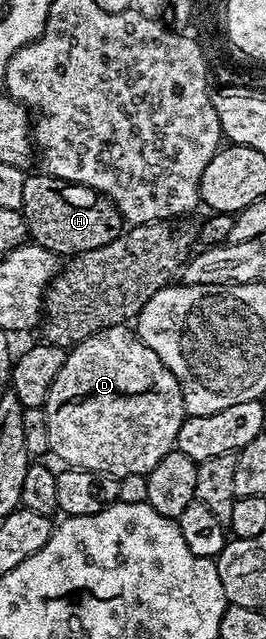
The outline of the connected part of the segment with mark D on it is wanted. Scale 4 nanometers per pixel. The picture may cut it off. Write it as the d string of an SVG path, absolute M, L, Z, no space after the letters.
M129 325L103 329L66 354L63 369L59 369L59 377L55 377L45 398L44 411L49 450L65 462L62 464L118 477L148 475L151 469L155 469L166 453L176 448L179 429L187 417L175 373L159 361L159 353L145 344Z

